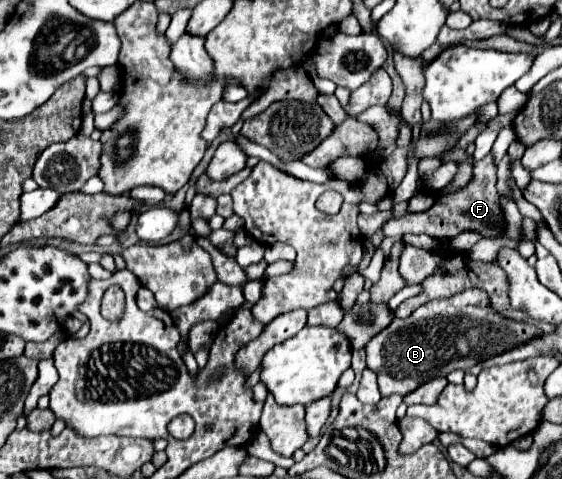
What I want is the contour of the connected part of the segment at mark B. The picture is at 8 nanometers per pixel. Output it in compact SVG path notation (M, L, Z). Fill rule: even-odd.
M470 287L468 291L460 291L458 295L452 295L448 299L434 299L422 307L418 307L410 317L406 319L394 319L386 331L378 333L368 345L366 345L366 361L368 361L368 369L376 373L378 377L378 387L382 397L388 395L408 395L410 391L414 391L416 387L420 387L422 383L426 383L428 379L434 377L446 377L450 371L454 369L470 369L486 359L492 359L496 355L502 355L518 345L524 345L536 337L542 337L544 333L524 321L514 321L514 319L506 319L504 315L498 315L498 311L494 311L490 307L490 299L482 289Z

